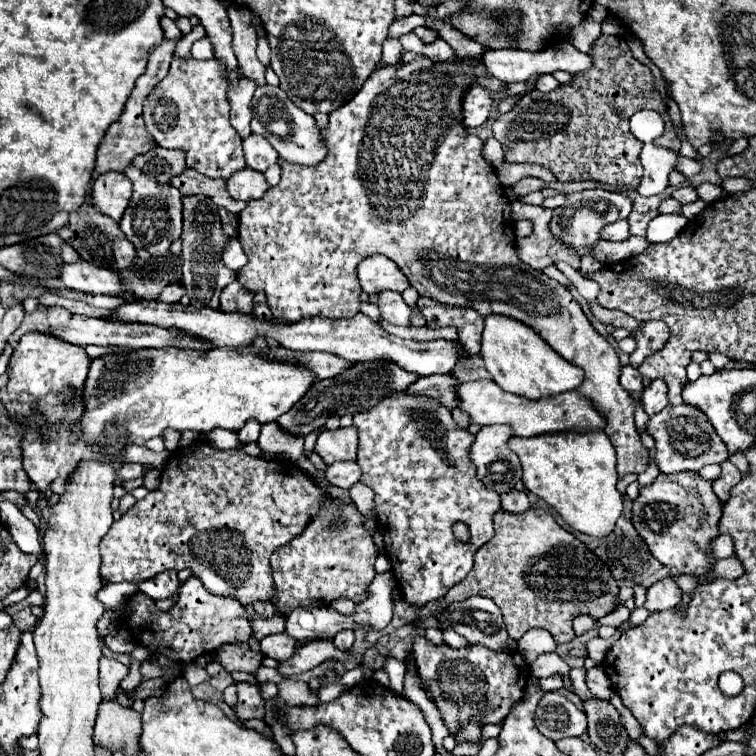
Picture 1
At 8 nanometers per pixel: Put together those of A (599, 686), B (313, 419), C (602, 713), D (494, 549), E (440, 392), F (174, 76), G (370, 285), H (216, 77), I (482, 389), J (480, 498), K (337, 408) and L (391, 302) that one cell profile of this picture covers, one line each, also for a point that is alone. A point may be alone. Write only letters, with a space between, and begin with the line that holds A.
A
B K
C
D
E
F H
G
I
J
L

